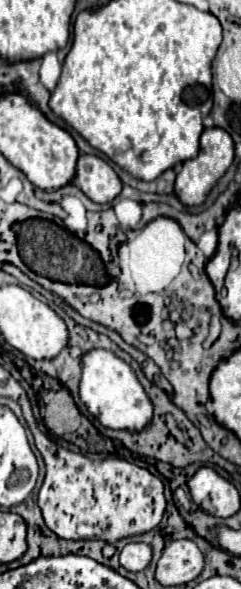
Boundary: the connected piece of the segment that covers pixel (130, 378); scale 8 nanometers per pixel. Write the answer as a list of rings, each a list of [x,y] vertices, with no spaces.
[[[104,348],[88,350],[82,356],[82,376],[78,394],[88,412],[100,420],[100,424],[114,430],[142,430],[152,420],[152,402],[138,382],[134,370],[120,360],[114,352]]]

